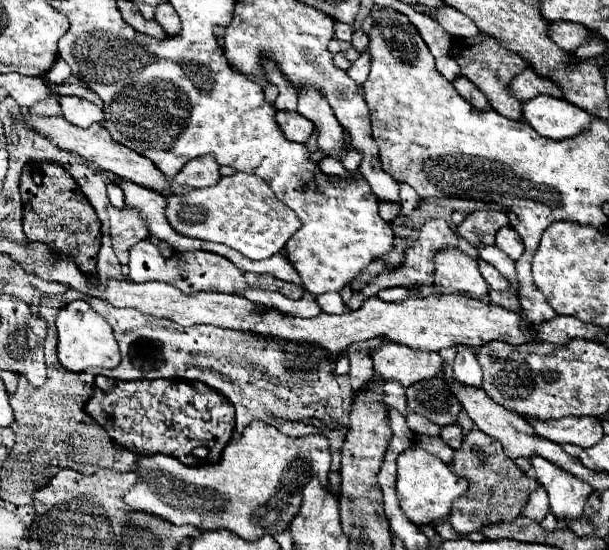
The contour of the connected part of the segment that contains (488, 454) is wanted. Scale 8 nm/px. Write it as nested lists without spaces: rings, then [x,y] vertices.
[[[472,430],[462,446],[454,450],[454,460],[452,460],[452,470],[458,476],[466,476],[470,486],[468,492],[454,500],[452,512],[450,512],[450,524],[454,530],[460,534],[468,532],[480,532],[484,526],[498,524],[498,522],[510,522],[520,516],[522,506],[526,504],[530,492],[536,490],[538,482],[534,478],[528,478],[512,458],[508,458],[502,450],[502,444],[490,436],[486,436],[480,430]]]

